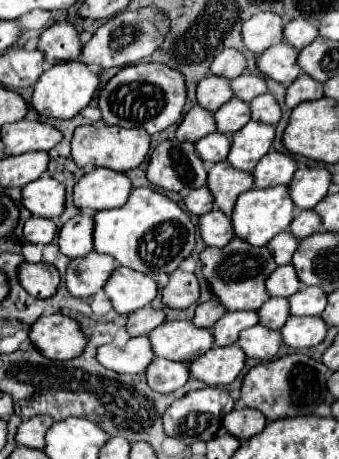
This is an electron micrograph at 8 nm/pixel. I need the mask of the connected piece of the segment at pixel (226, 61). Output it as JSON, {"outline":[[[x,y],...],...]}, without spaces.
{"outline":[[[226,48],[214,58],[214,62],[210,66],[210,74],[232,80],[232,78],[240,76],[244,72],[244,68],[246,68],[244,54],[234,50],[234,48]]]}

